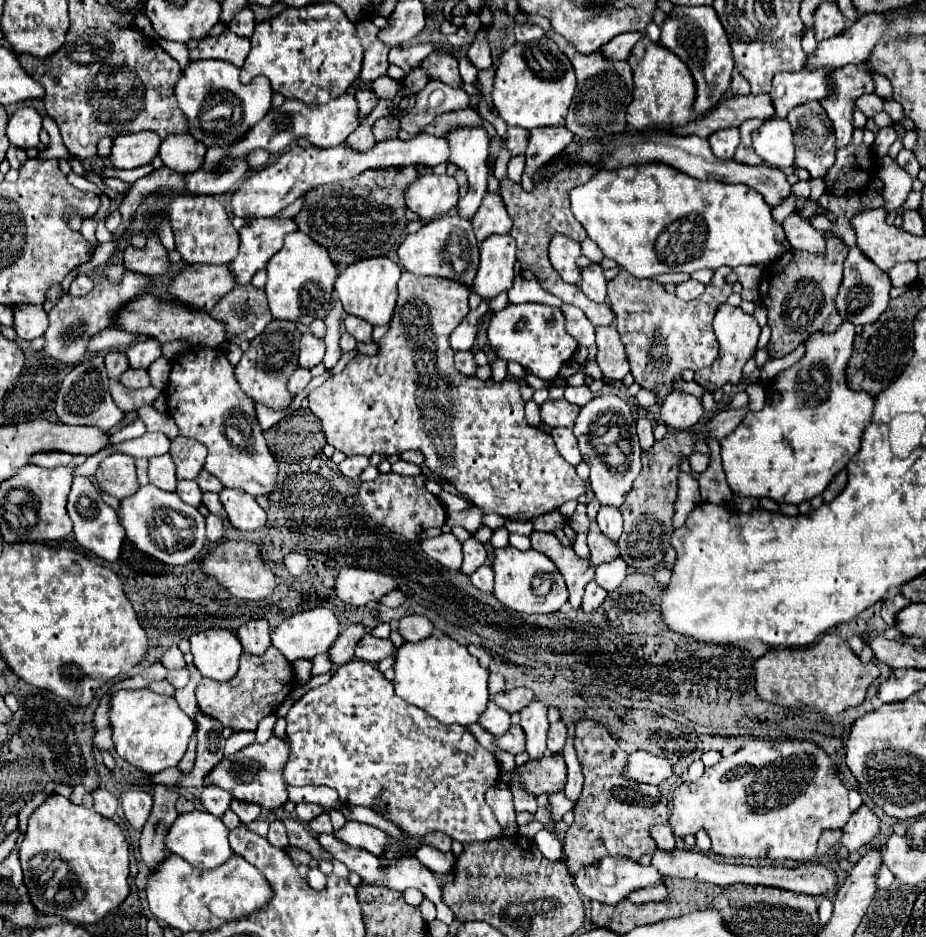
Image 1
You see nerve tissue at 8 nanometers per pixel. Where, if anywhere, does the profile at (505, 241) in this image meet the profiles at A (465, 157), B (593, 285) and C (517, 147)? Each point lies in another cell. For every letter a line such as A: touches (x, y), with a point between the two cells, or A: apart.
A: apart
B: apart
C: apart

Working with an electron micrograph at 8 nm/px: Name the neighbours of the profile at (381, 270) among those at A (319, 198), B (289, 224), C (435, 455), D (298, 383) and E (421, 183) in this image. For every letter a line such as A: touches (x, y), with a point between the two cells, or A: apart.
A: touches (366, 257)
B: apart
C: touches (396, 298)
D: apart
E: apart

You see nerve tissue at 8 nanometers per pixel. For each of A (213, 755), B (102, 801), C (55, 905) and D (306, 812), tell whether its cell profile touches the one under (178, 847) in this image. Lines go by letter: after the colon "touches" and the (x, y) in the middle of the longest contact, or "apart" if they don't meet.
A: apart
B: apart
C: apart
D: apart

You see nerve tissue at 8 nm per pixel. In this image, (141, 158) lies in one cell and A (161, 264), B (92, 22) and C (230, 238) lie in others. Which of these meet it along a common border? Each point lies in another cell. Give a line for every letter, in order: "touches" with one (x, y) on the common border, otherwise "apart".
A: apart
B: touches (139, 131)
C: apart

